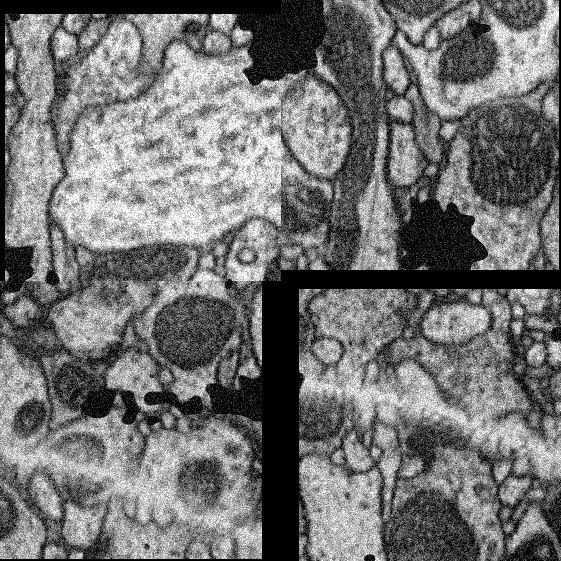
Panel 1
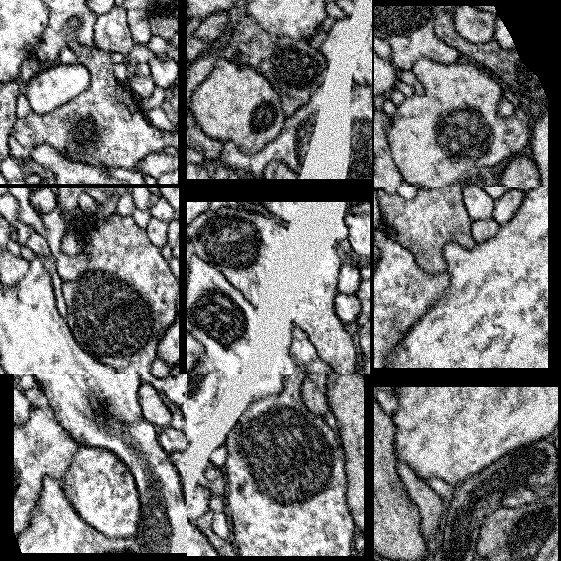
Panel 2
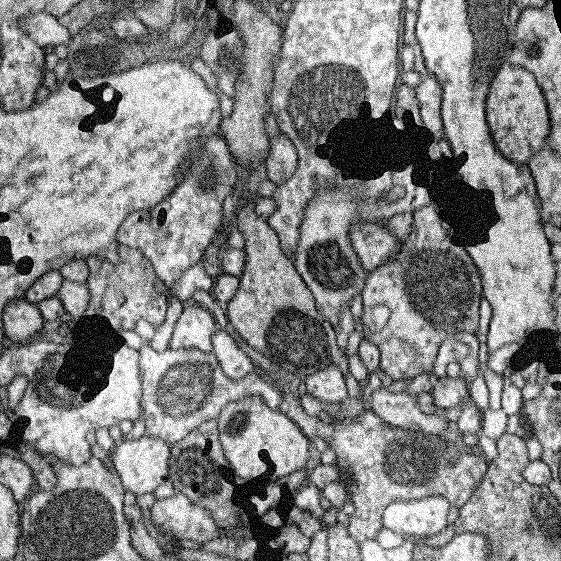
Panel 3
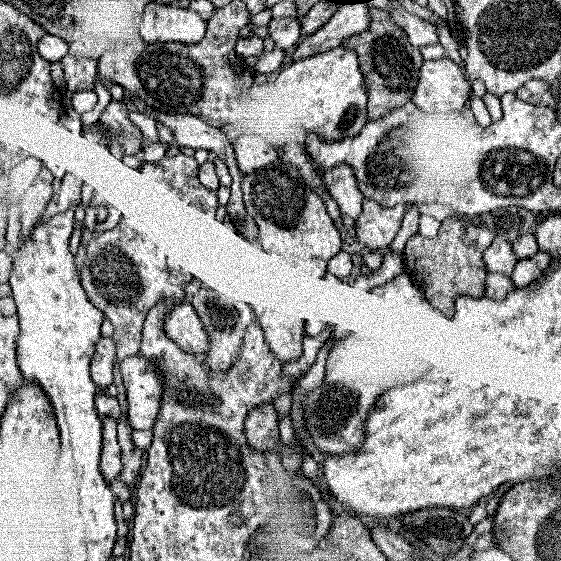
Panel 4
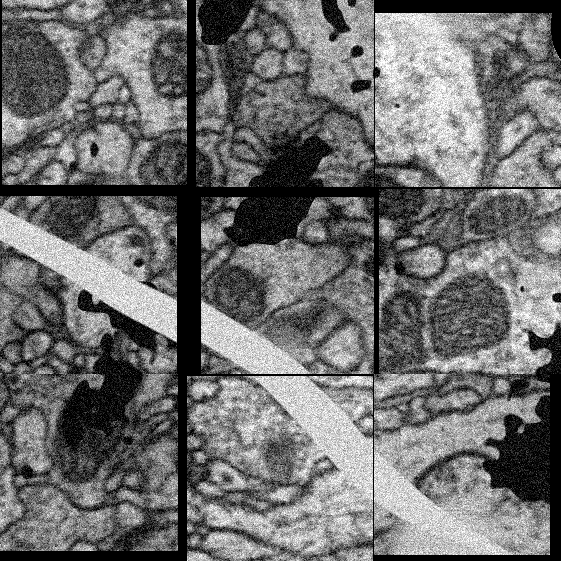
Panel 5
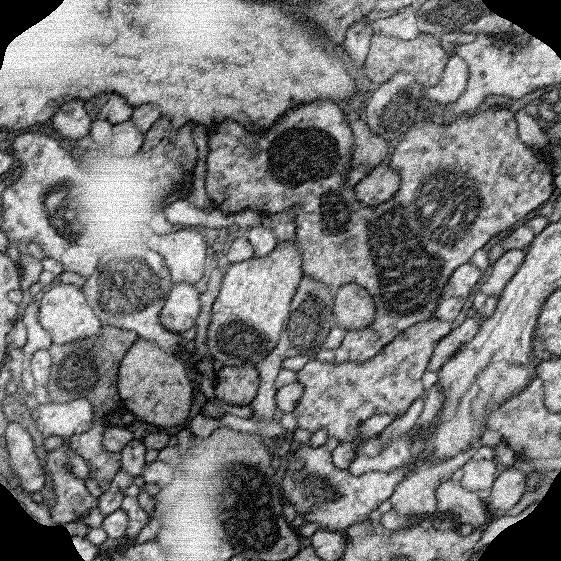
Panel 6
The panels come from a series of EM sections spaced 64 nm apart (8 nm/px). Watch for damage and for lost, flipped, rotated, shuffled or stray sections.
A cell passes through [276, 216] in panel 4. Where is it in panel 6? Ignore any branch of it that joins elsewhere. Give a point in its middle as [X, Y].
[248, 313]

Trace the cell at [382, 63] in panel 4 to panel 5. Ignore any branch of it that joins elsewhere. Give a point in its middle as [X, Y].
[74, 216]

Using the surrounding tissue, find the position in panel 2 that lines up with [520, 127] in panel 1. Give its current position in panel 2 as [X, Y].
[288, 423]

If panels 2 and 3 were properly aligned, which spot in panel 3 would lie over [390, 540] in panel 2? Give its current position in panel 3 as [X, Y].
[257, 21]

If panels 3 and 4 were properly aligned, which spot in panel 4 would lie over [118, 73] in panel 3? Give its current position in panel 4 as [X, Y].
[418, 512]

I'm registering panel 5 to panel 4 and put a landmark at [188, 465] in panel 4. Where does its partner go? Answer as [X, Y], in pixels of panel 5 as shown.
[469, 328]

